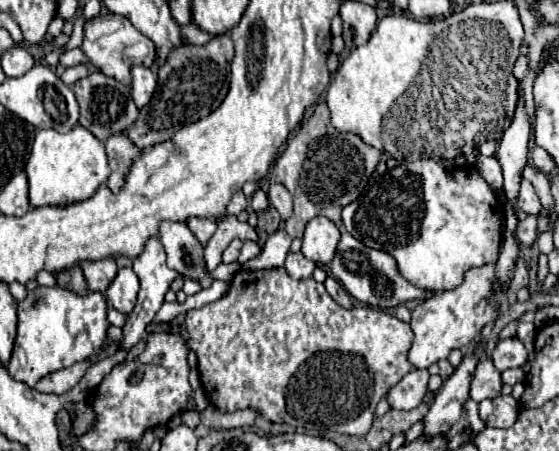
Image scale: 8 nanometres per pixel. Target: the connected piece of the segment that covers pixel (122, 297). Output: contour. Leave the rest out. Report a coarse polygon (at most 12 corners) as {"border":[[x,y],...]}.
{"border":[[120,268],[106,296],[110,306],[130,312],[138,296],[132,268]]}

